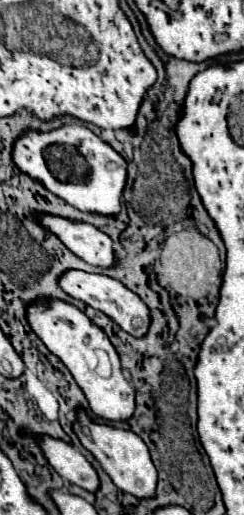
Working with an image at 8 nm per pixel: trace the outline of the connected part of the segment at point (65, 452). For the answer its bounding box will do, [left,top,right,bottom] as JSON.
[35,435,99,491]

